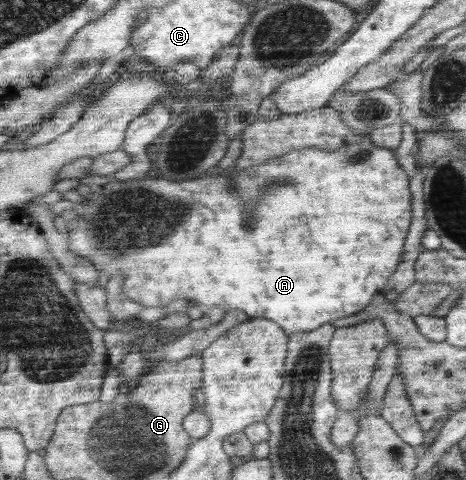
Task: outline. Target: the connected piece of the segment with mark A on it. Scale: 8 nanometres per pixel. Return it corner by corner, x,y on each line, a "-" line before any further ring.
362,136
358,141
332,150
320,150
318,147
294,149
268,162
254,165
254,167
234,171
232,168
224,171
212,171
203,177
194,180
177,182
164,180
154,172
140,175
133,180
116,180
113,175
108,176
110,182
102,187
95,187
86,195
82,203
76,204
73,212
77,220
70,221
68,226
68,250
90,262
97,272
106,278
122,276
124,280
124,294
132,302
140,302
146,308
164,308
165,314
170,316
176,312
187,313
194,302
203,305
204,309
211,306
220,306
222,310
242,310
251,319
264,318
277,323
286,333
308,332
316,330
322,325
333,323
361,312
370,304
374,296
382,294
390,275
398,266
404,250
406,230
412,222
412,196
408,190
408,174
398,166
396,154
392,147
378,147
369,136

